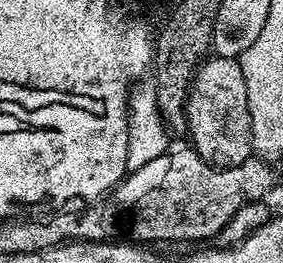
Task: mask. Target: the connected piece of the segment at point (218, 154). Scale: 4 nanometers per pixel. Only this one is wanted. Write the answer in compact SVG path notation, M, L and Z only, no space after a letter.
M214 56L200 64L188 91L186 128L192 148L211 166L236 167L252 156L248 89L238 60Z

